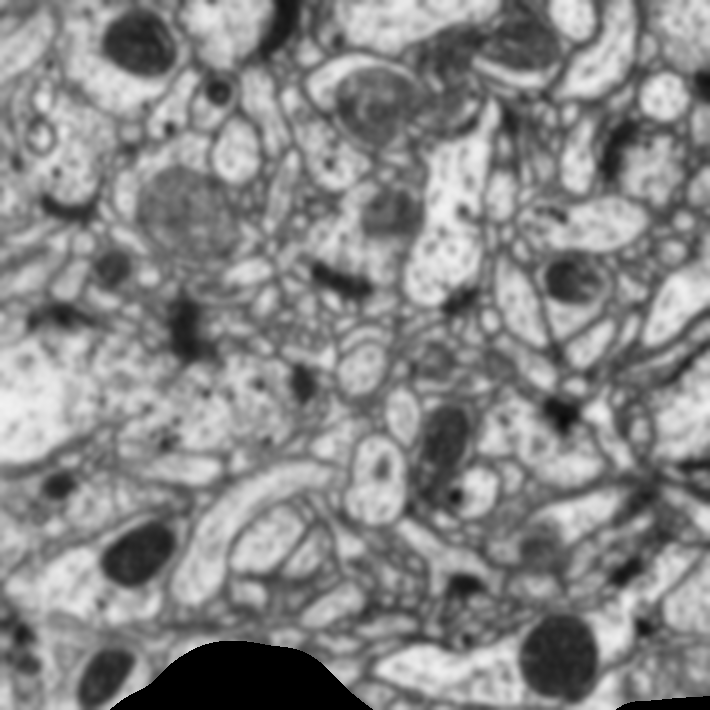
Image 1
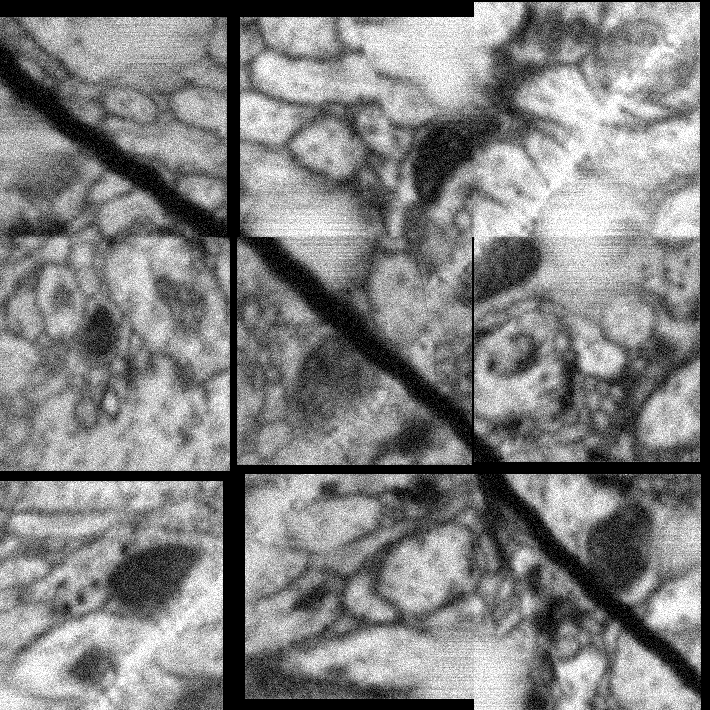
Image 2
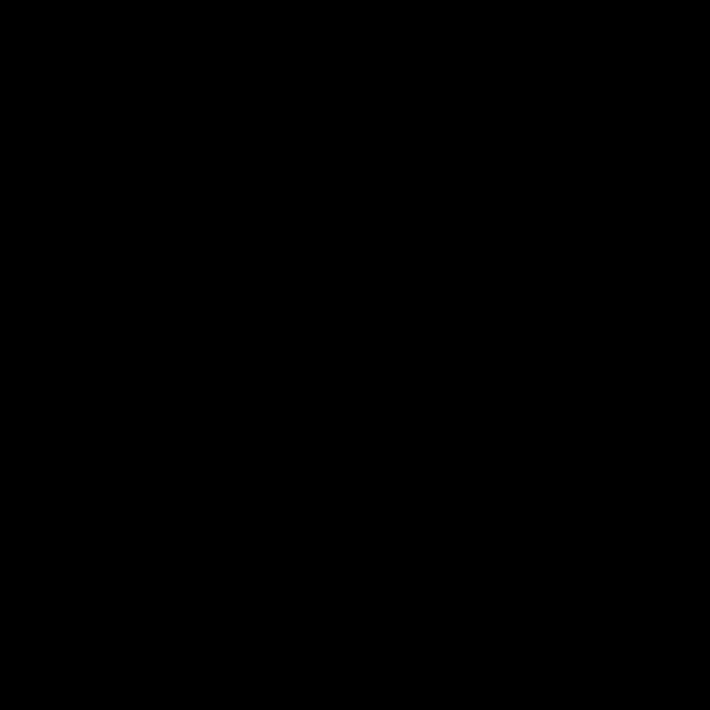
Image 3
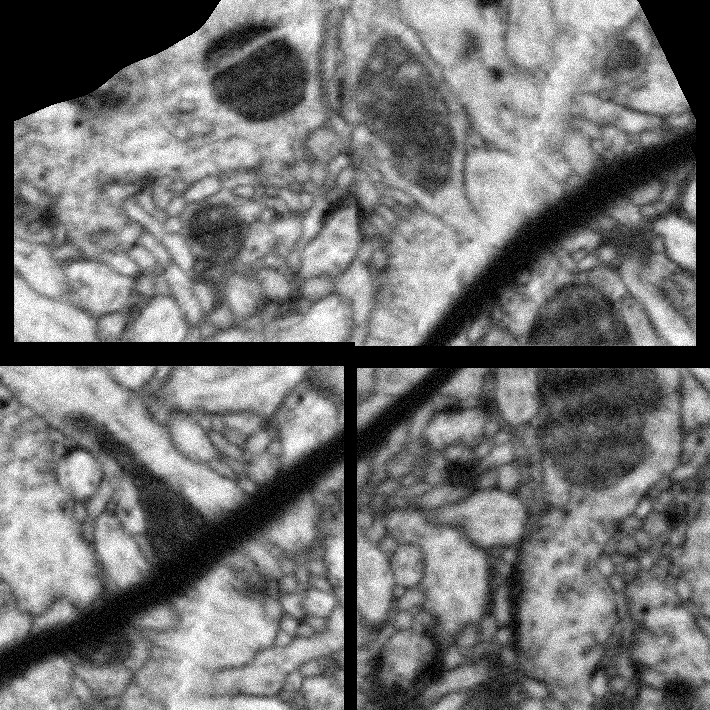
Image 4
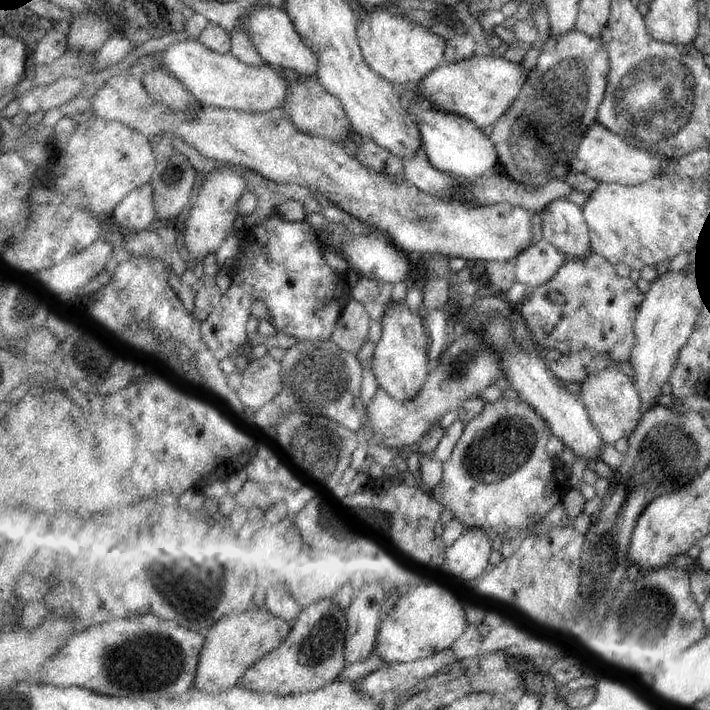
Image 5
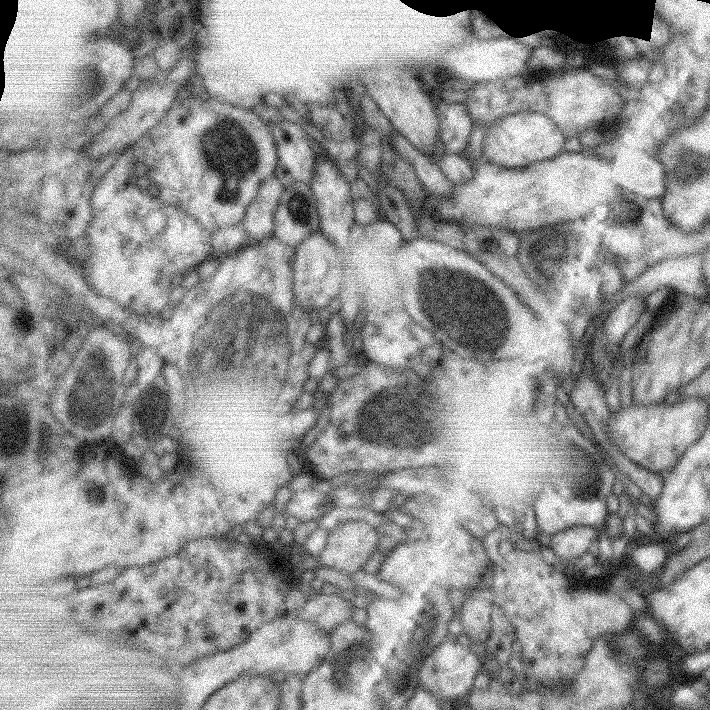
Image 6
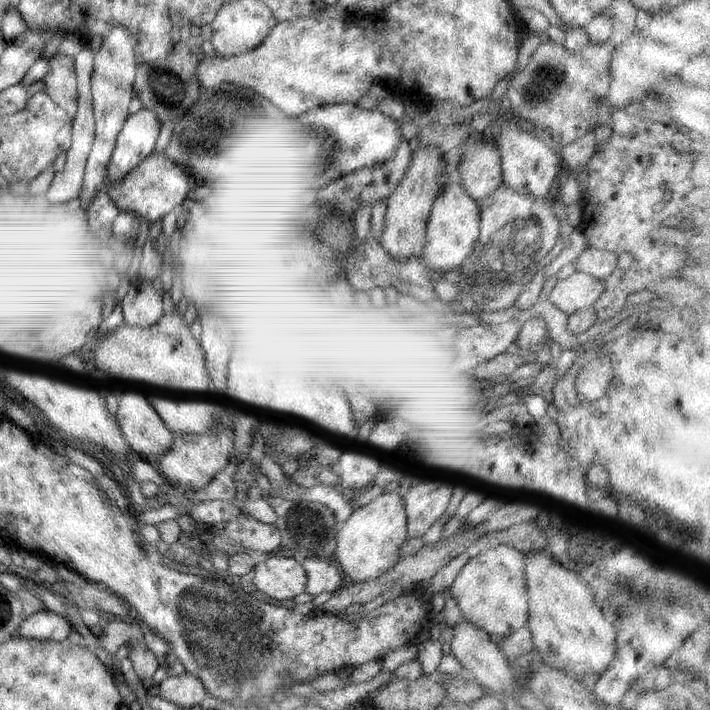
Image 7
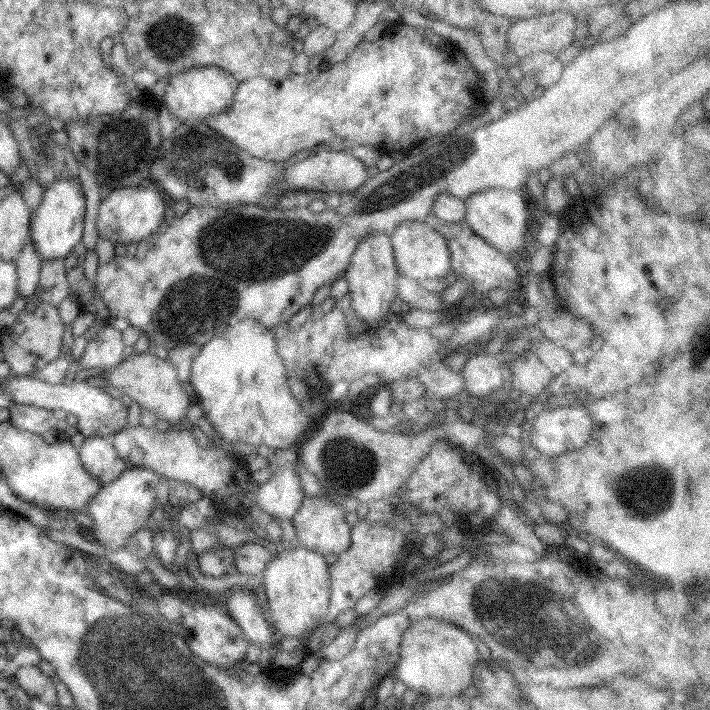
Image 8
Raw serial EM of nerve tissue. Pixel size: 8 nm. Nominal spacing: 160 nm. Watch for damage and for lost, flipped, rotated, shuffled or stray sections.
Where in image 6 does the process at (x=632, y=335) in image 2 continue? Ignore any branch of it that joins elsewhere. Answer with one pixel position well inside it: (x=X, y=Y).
(x=657, y=441)

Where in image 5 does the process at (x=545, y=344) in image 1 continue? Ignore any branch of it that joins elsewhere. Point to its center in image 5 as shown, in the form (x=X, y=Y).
(x=400, y=365)

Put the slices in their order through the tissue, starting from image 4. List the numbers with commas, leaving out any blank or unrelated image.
4, 8, 7, 1, 6, 5, 2

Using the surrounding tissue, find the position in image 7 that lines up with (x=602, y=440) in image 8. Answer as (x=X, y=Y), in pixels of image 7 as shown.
(x=635, y=366)

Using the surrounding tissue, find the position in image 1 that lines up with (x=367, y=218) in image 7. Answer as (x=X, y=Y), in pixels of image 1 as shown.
(x=305, y=153)

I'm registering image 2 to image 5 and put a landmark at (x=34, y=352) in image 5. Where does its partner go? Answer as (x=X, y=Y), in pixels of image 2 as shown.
(x=32, y=340)

